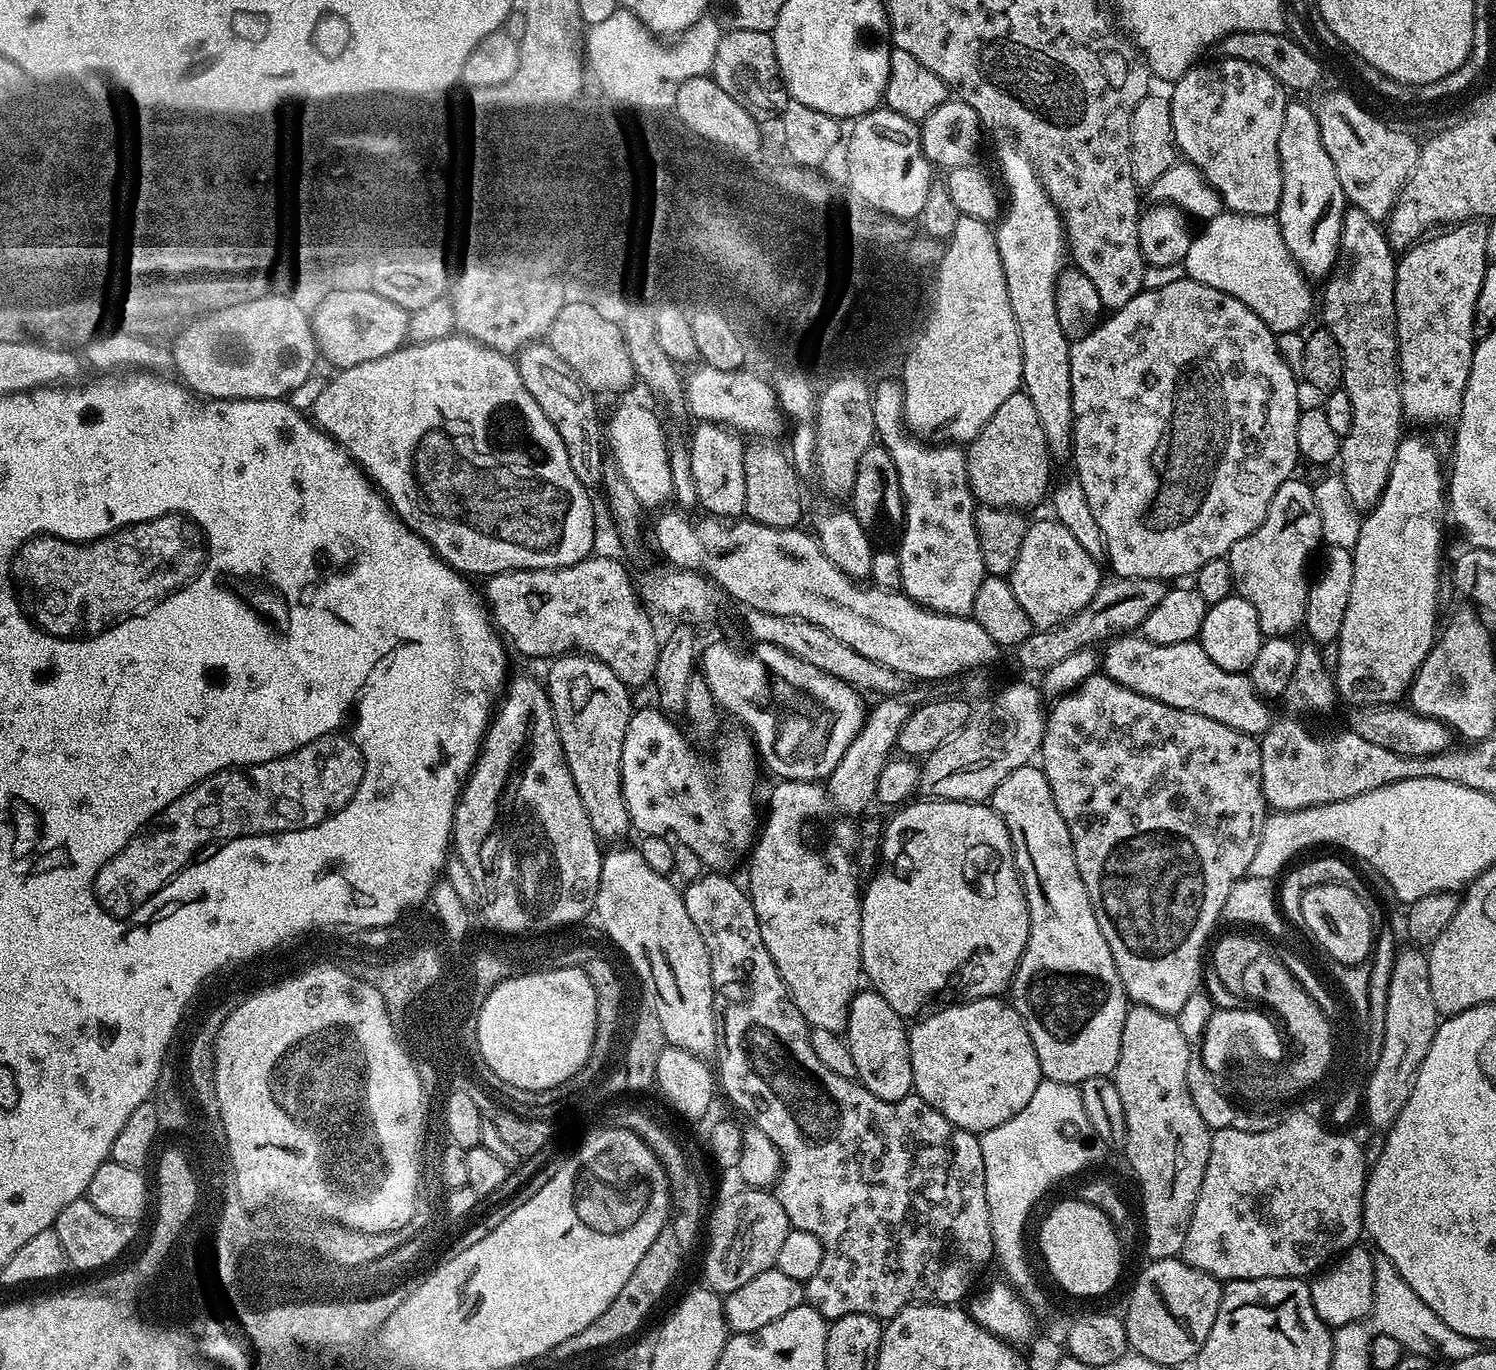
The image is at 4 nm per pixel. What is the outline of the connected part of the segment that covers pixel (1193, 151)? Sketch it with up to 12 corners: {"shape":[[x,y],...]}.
{"shape":[[1262,66],[1171,85],[1176,151],[1227,211],[1275,217],[1289,97]]}

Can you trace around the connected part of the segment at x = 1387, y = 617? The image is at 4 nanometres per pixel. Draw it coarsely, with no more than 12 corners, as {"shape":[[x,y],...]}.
{"shape":[[1405,435],[1351,548],[1334,683],[1405,699],[1434,647],[1446,468]]}

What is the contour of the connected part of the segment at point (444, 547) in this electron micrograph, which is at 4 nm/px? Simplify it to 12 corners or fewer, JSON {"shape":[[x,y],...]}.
{"shape":[[511,355],[335,373],[310,419],[469,577],[568,568],[596,516]]}

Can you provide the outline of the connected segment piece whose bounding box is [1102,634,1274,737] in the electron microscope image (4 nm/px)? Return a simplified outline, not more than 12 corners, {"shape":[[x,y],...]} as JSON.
{"shape":[[1120,634],[1102,672],[1166,706],[1259,737],[1274,719],[1199,639]]}

